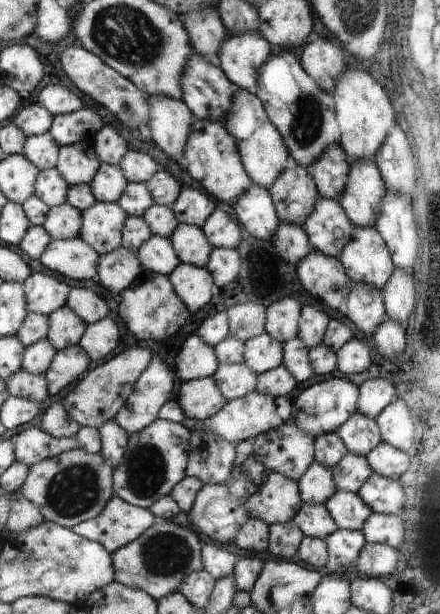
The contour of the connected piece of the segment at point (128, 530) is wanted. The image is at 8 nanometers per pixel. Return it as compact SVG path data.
M115 496L99 517L75 528L83 537L101 542L112 554L137 541L156 522L150 509Z

